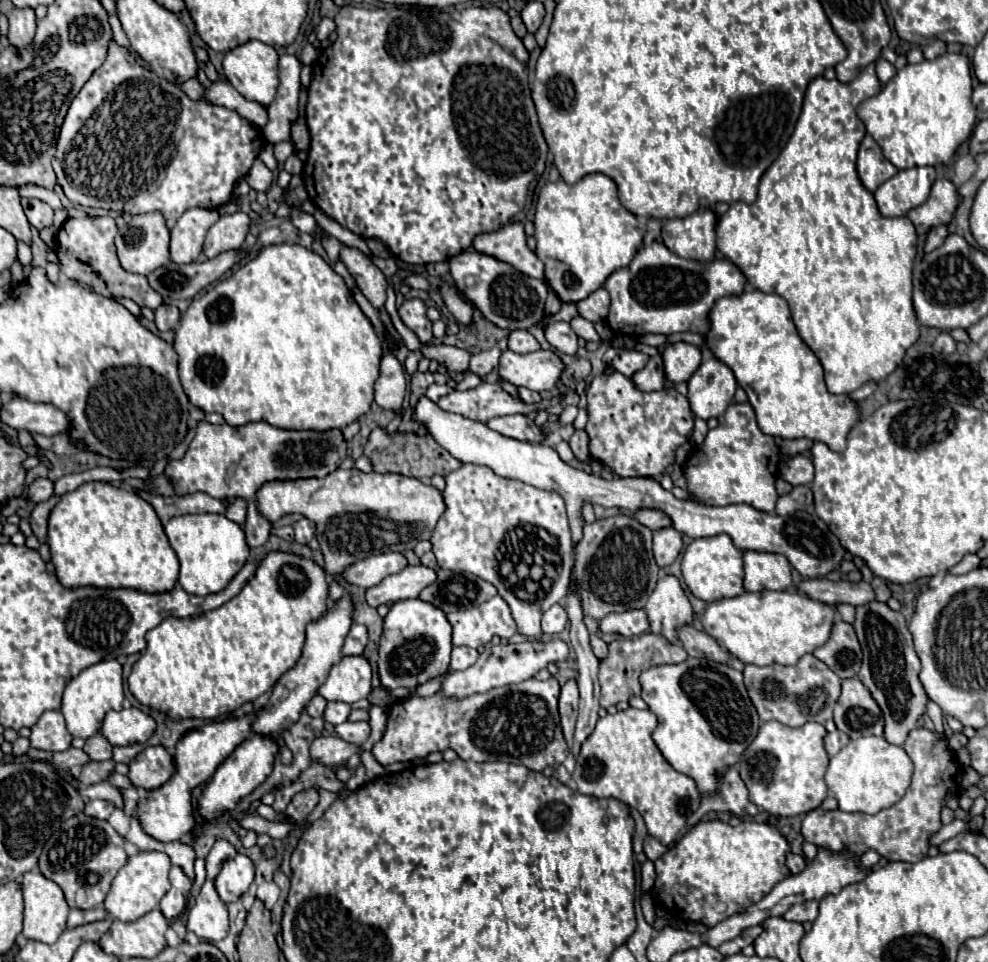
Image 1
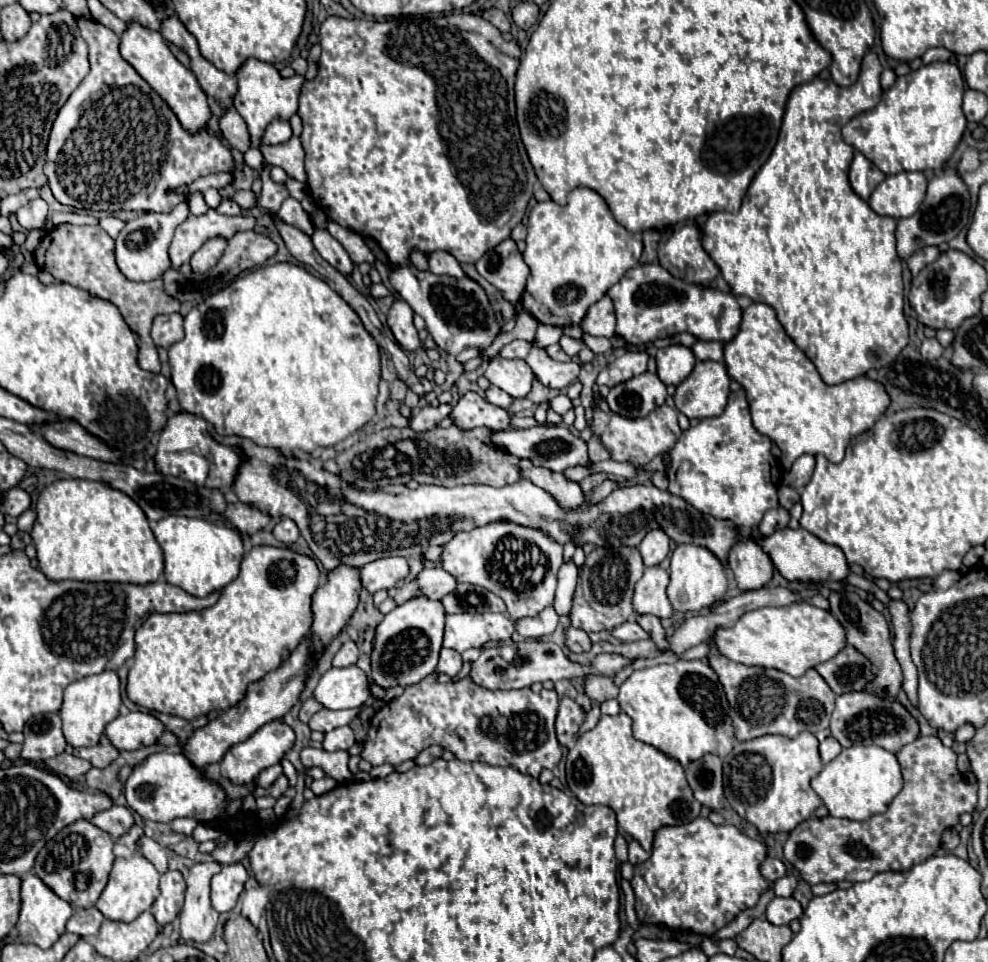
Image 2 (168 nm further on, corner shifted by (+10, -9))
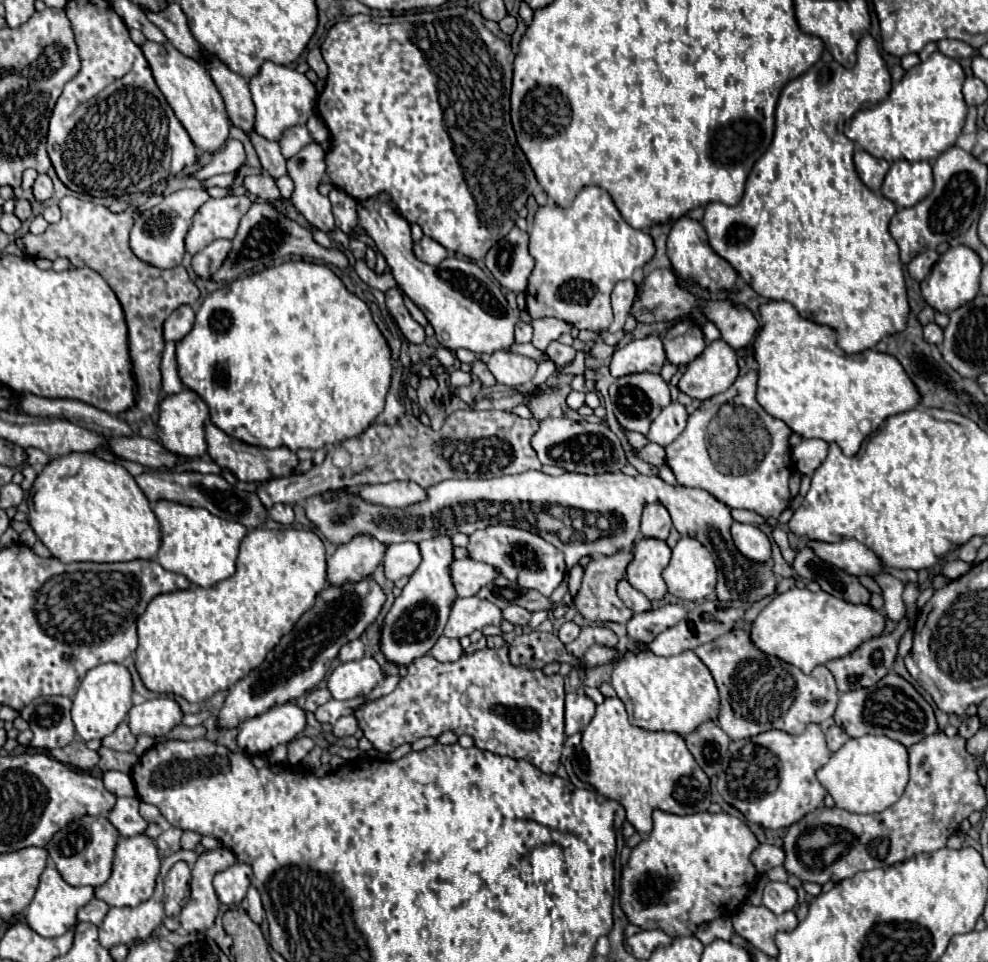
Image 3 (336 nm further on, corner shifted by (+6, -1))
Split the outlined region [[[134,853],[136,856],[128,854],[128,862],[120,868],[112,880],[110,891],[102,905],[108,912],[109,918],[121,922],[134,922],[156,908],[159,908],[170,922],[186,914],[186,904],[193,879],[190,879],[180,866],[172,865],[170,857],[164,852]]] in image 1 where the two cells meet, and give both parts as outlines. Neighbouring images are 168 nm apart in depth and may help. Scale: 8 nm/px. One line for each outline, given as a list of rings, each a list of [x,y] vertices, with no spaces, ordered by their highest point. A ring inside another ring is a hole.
[[[143,851],[138,854],[128,854],[126,864],[120,868],[110,887],[103,907],[108,912],[109,918],[121,922],[134,922],[144,914],[159,908],[159,903],[164,894],[171,888],[169,870],[172,867],[170,857],[164,852]]]
[[[172,865],[169,870],[169,880],[171,888],[161,898],[159,910],[162,911],[167,920],[172,922],[187,912],[186,904],[190,896],[193,879],[190,879],[180,866]]]

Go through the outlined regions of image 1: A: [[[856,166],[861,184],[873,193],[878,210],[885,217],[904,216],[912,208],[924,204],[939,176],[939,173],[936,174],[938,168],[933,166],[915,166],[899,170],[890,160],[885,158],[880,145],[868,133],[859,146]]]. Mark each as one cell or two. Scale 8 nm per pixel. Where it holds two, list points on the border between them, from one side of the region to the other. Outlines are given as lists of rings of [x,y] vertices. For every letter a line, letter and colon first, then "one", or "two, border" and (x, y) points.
A: two, border (899, 170), (885, 180), (872, 192)

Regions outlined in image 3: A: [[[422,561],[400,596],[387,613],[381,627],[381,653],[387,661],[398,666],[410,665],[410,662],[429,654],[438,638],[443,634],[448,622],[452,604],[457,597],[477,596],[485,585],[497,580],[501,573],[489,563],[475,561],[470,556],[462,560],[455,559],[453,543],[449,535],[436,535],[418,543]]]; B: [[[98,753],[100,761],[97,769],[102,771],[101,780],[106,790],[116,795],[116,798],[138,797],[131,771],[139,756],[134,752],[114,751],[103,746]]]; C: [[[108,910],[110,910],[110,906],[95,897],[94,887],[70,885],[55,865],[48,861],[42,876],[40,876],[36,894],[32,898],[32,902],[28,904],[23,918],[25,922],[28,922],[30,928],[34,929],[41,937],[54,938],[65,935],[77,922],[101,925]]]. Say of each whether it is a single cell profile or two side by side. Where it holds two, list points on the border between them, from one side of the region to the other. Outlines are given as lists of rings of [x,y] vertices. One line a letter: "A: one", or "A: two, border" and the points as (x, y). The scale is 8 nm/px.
A: two, border (455, 559), (449, 566), (449, 571), (455, 593), (458, 596)
B: two, border (102, 772), (113, 769), (130, 774)
C: two, border (94, 895), (77, 911), (77, 921)

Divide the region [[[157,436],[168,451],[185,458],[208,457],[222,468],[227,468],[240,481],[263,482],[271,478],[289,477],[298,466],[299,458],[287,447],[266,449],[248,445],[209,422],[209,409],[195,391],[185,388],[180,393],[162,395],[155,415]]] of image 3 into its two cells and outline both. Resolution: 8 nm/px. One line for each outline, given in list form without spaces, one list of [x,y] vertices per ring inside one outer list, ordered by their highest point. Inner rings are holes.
[[[185,388],[180,393],[162,395],[155,415],[157,436],[168,451],[185,458],[206,457],[205,424],[209,422],[209,409],[195,391]]]
[[[207,422],[205,428],[206,457],[222,468],[227,468],[240,481],[263,482],[271,478],[289,477],[298,466],[299,458],[287,447],[277,449],[266,449],[248,445],[230,435],[226,435],[222,429],[218,429],[212,422]]]

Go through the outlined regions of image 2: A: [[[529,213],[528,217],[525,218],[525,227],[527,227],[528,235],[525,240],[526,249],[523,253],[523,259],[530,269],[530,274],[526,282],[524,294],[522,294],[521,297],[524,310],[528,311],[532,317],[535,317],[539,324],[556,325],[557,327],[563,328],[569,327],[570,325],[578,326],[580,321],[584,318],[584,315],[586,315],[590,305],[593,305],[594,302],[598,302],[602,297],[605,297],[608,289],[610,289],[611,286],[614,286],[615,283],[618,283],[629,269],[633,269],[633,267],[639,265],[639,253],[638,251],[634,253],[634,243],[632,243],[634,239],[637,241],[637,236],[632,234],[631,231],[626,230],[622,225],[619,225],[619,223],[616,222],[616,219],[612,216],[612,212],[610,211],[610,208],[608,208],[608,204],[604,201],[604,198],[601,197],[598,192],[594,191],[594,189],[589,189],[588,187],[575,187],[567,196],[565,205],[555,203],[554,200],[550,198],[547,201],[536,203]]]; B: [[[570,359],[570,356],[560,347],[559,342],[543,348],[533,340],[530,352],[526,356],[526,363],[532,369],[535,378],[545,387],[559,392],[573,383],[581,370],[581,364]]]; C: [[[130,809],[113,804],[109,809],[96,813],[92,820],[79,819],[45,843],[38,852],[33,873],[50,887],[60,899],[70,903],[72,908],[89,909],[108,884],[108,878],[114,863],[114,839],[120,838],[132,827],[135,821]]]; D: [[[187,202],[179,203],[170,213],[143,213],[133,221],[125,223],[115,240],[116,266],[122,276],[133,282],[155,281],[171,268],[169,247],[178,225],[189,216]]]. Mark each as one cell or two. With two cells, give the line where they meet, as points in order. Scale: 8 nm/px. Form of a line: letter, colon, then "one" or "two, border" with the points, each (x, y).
A: one
B: two, border (545, 348), (545, 352), (556, 361), (569, 361)
C: two, border (89, 822), (105, 830), (113, 839)
D: one

